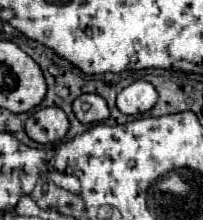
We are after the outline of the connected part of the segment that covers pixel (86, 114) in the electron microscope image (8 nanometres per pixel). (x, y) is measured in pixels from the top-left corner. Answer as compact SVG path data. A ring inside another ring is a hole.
M81 95L73 101L73 113L81 123L93 125L109 117L109 107L99 95Z

